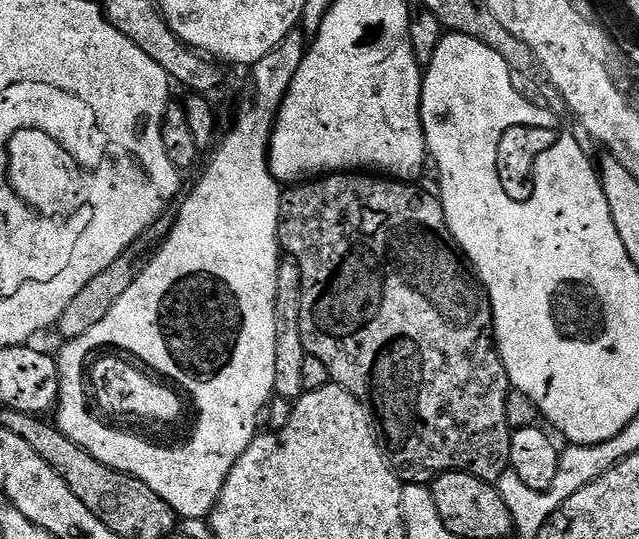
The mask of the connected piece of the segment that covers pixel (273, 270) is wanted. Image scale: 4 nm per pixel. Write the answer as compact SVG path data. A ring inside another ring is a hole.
M294 31L290 35L286 35L286 39L282 39L282 43L278 47L274 47L274 51L270 51L270 55L262 55L262 59L258 59L258 63L251 66L252 82L248 85L248 94L241 99L240 106L236 109L236 122L233 123L232 130L225 137L223 134L222 140L215 146L214 152L211 154L211 156L213 155L212 162L209 163L208 170L201 175L200 182L193 187L192 194L188 198L185 196L179 202L179 205L181 204L180 214L175 214L172 230L168 236L164 238L159 248L151 254L153 257L146 261L134 279L134 283L130 283L130 287L122 295L122 299L118 299L118 303L114 303L114 307L110 307L106 319L102 319L102 323L96 324L95 327L90 327L90 331L86 331L86 335L78 335L65 340L60 353L58 352L60 399L54 410L56 428L61 429L70 439L74 439L74 443L78 443L78 447L82 447L90 455L94 455L94 459L98 459L98 463L106 463L106 467L142 479L142 483L146 483L146 487L150 487L150 491L162 495L162 499L166 499L166 503L170 503L170 507L180 519L186 517L207 518L211 514L217 499L220 498L220 492L224 490L224 484L234 467L234 463L238 463L238 459L246 451L246 447L250 447L250 443L258 436L256 424L259 421L261 424L262 414L269 408L275 394L276 292L280 289L278 287L278 267L282 260L280 247L280 194L282 186L279 181L274 179L274 175L268 169L268 144L272 138L272 132L276 126L276 116L280 113L286 91L290 91L290 83L294 79L294 75L298 75L298 67L302 63L305 52L305 34ZM105 343L110 343L111 346L127 346L128 350L135 350L140 358L147 358L151 366L155 366L156 369L164 369L164 372L169 374L162 381L160 407L142 405L150 417L148 417L148 421L144 421L140 417L136 417L136 421L134 421L138 427L138 441L134 441L130 437L121 437L120 431L101 428L100 424L97 424L93 417L88 417L84 410L80 382L80 372L82 372L80 361L83 361L84 356L90 351L94 351L96 347Z

